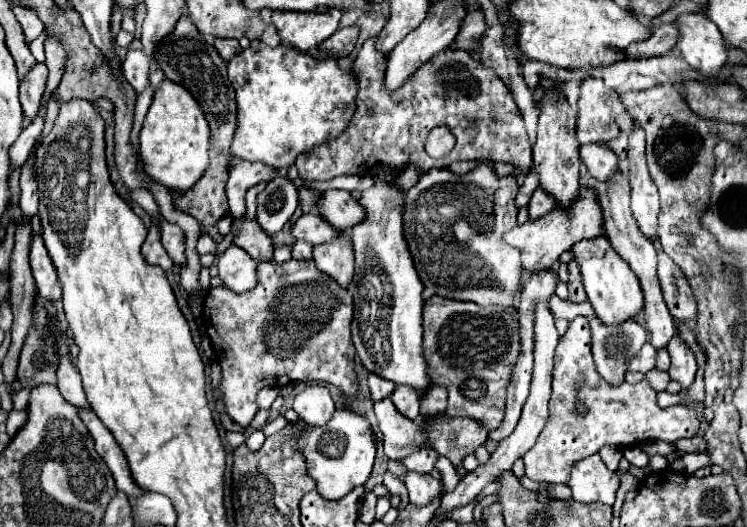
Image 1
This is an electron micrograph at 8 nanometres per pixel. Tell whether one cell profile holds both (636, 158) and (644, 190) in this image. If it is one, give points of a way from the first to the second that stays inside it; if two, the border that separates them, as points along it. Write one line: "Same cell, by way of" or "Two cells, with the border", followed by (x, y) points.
Same cell, by way of (645, 189)

